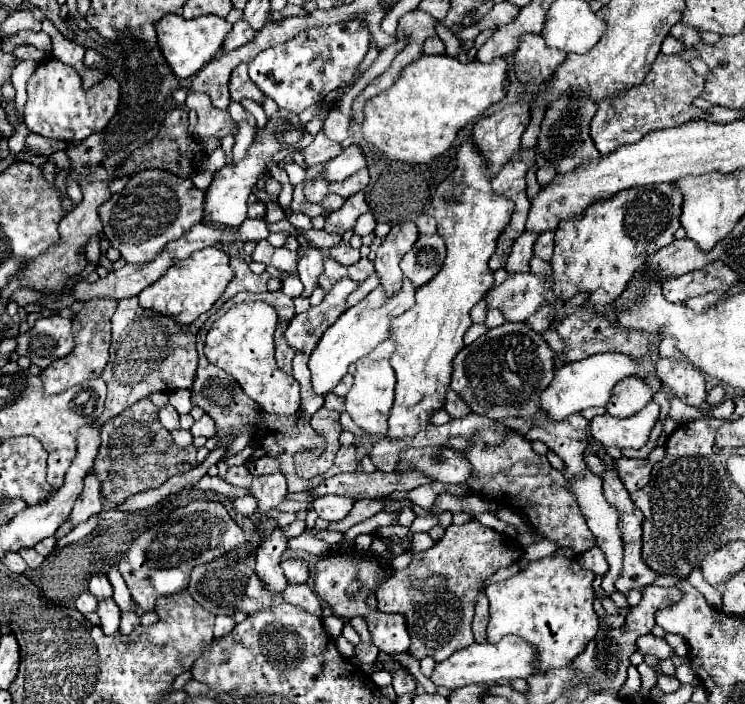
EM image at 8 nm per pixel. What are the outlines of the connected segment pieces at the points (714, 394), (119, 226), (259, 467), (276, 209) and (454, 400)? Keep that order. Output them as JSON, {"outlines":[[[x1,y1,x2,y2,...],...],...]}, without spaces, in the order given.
{"outlines":[[[716,384,716,386,706,394,706,402,708,402,710,406,716,406,716,404,724,402,724,398,726,398,726,390,724,390,724,386,720,386,720,384]],[[142,170,136,172,130,182,102,204,100,216,104,222,104,234,112,242,112,248,120,250,128,264,150,264,168,242,178,240,192,226,204,218,204,192,198,190,192,180,174,176,168,170]],[[262,456,262,458,258,458,258,460,254,460,250,466,248,466,248,470,252,472,252,474,276,474,276,472,280,472,280,464,278,464,278,460,274,458,274,456]],[[272,198,268,200,266,208,268,208,268,210,266,210,266,222,270,222,270,224,272,224,272,222,278,222,278,220,282,220,282,218,284,218,284,212,280,210,280,206,278,206]],[[448,390,448,392,446,392,444,410,446,410,452,418,462,418,462,416,470,414,470,408,466,408,466,404,462,404,462,400,460,400,452,390]]]}

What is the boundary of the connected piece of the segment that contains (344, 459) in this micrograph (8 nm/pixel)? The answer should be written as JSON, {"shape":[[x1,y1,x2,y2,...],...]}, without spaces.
{"shape":[[340,446,340,458,336,458,334,466,320,474,322,480,338,474,338,472,354,472,358,468,358,460,356,460,356,446]]}

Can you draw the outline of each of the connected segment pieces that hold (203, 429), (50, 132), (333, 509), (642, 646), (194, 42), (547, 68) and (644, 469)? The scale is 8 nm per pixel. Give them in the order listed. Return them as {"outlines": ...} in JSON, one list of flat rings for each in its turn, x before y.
{"outlines":[[[204,414,198,422,194,422,194,426,190,428,192,436,206,436,206,438,212,438,214,432,216,432,216,424,214,420,210,420,208,414]],[[50,58,38,64,36,72,28,80,28,102,24,108,24,122,30,132,52,138,52,136,70,136,68,142,80,142,94,132,106,128,112,120,118,106,118,82,106,78,100,84,94,84,84,90,80,76,66,64,56,58]],[[326,494,318,500,312,502,314,510,318,512,320,518,334,522,334,520,342,520,354,506,354,498,352,496,338,496,338,494]],[[646,634,646,636,640,636,636,640,636,648,640,654,652,654,656,656,658,660,664,660,664,658,670,658,674,652,672,648,666,644,664,638,654,638,652,634]],[[166,14,158,24,158,44,162,48,162,54,166,56,168,64,172,66,172,72,178,78,190,78,194,76,206,62,216,58,222,52,222,44,226,34,230,32,232,24,228,24,220,16,198,16,192,20,186,20,178,14]],[[526,34,514,54,514,70,524,84,542,84,554,76,566,60,566,52,548,48,540,34]],[[622,458,616,462,620,480,624,482,628,492,640,490,650,482,650,472,652,472,652,462,650,460,632,460,632,458]]]}

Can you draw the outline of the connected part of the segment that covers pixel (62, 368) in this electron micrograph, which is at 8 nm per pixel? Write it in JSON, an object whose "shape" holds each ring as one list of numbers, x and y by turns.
{"shape":[[96,298,84,304,84,310,80,310,74,318,72,318,72,332,74,332,74,340,76,340,76,348,74,352,70,352,70,356,56,360,54,364,50,364,48,368,42,370,42,380,44,380,44,392,46,394,60,394,76,384,82,384,86,380,98,378,108,362,108,348,110,348,110,316,116,310,116,300,108,300,108,298]]}

